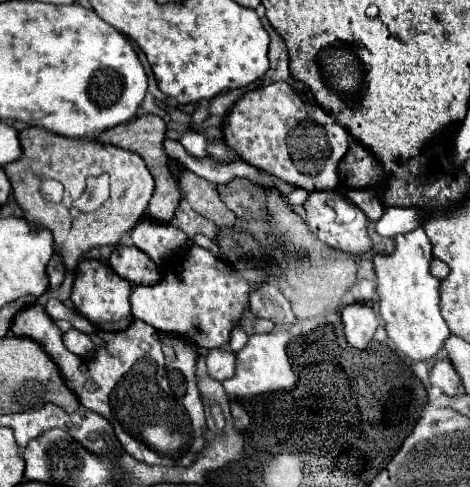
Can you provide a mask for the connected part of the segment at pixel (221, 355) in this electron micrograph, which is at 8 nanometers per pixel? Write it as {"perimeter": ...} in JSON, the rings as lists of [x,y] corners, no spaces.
{"perimeter":[[[210,350],[206,356],[206,366],[208,366],[208,376],[214,380],[228,380],[234,376],[236,370],[236,354],[226,352],[226,350]]]}

